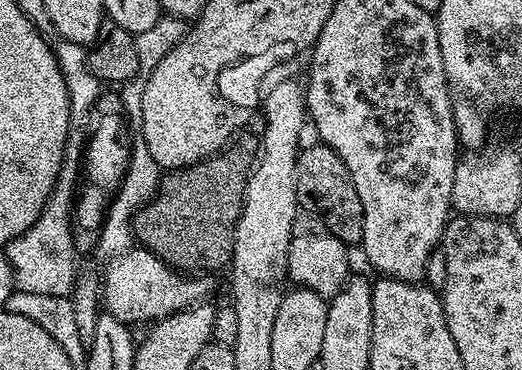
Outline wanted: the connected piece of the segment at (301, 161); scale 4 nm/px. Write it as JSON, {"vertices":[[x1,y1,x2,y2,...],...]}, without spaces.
{"vertices":[[315,143,309,149,301,148,296,155,296,199,301,210,309,209,320,216,323,232,349,247,362,242,364,208,358,199,358,191,352,186,352,177,346,163,329,145]]}

